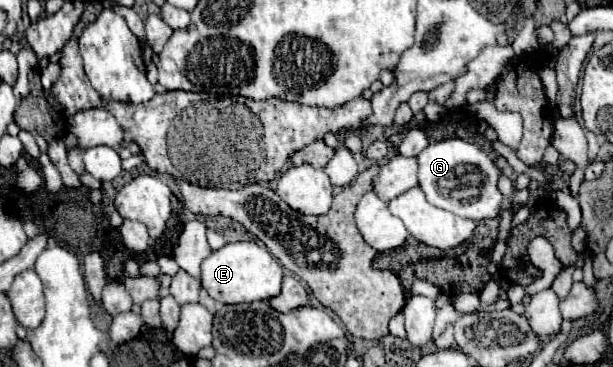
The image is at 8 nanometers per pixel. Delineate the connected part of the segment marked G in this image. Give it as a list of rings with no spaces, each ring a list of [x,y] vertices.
[[[455,137],[431,143],[417,155],[417,159],[419,159],[419,187],[433,205],[451,211],[463,219],[471,219],[475,223],[499,217],[505,203],[505,197],[497,187],[501,169],[483,149],[465,139]]]

